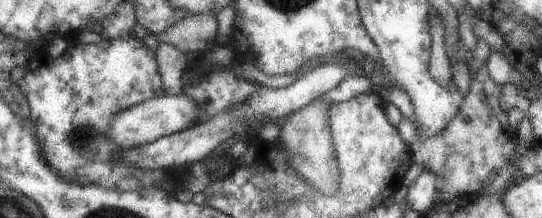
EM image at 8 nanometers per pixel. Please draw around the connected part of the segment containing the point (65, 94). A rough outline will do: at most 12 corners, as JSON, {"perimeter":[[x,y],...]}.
{"perimeter":[[142,40],[67,45],[16,81],[62,179],[162,189],[110,119],[165,95]]}

